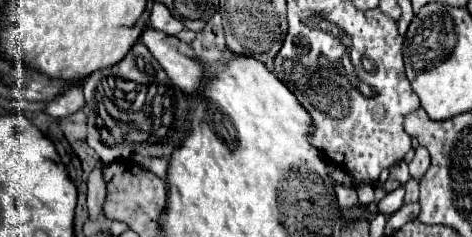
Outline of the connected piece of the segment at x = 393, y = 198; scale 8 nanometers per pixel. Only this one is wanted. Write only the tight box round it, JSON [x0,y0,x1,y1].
[377,187,405,215]

